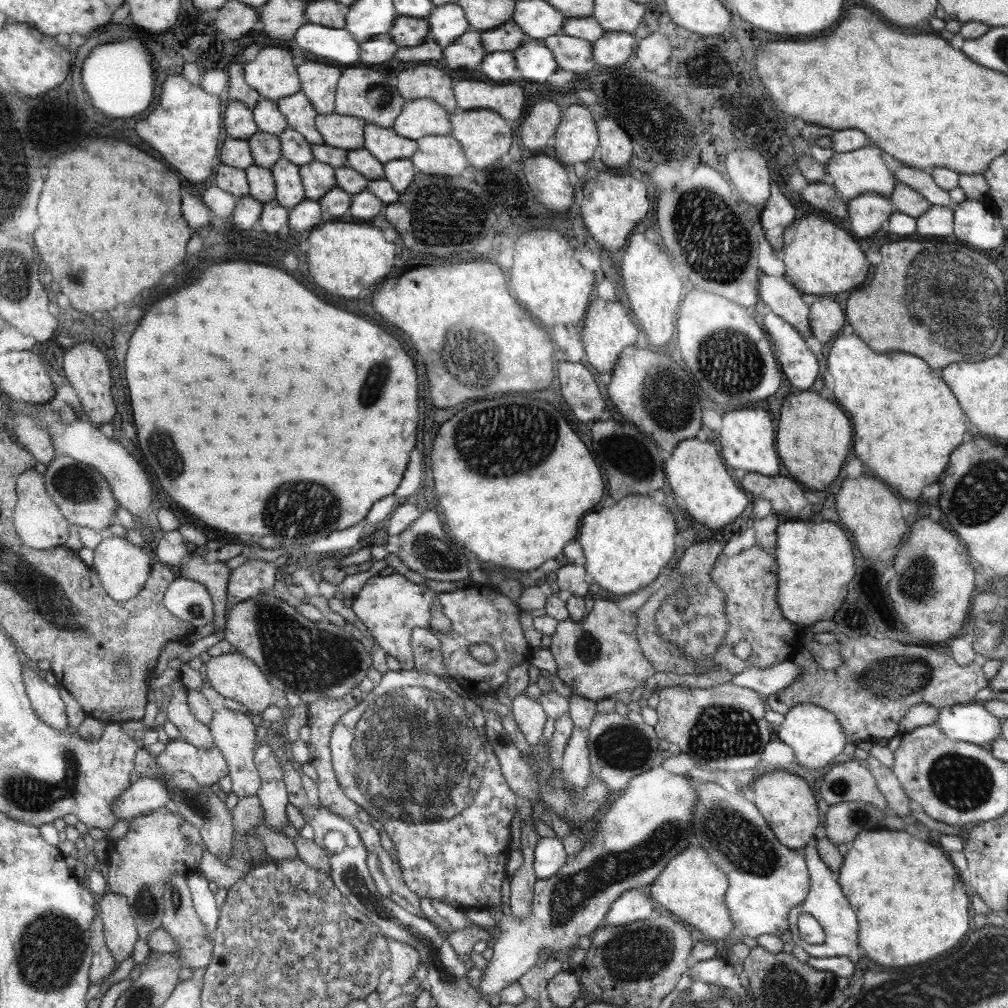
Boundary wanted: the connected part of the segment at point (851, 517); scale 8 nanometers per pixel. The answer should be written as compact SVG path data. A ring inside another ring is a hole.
M874 478L846 480L840 488L840 494L836 496L836 510L844 528L850 532L850 536L854 536L856 548L864 558L876 558L890 546L898 546L902 542L902 536L908 532L900 500L886 484Z

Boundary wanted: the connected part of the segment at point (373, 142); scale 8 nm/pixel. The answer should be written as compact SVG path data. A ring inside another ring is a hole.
M367 123L365 126L365 146L382 164L392 160L410 159L416 154L418 143L408 140L392 128Z

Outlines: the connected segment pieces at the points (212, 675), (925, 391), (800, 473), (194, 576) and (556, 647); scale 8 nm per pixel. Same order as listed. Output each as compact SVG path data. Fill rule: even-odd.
M235 652L234 654L222 654L204 665L203 678L206 685L212 686L220 696L240 702L248 708L249 714L260 715L272 704L272 682L262 672L261 667L254 661L246 659L246 656Z
M840 336L830 347L830 374L834 378L834 398L854 420L858 428L858 440L854 440L854 452L858 458L880 478L886 480L900 496L918 500L924 486L930 486L946 470L952 450L962 444L966 432L966 416L958 400L944 384L942 378L934 376L924 360L912 354L876 354L858 336Z
M806 390L790 394L784 400L777 440L778 452L782 452L782 460L786 460L790 474L810 488L824 490L836 480L848 458L852 446L852 424L834 402Z
M190 554L190 563L175 568L177 576L205 585L212 597L215 632L225 629L226 604L231 569L223 562L207 563L204 557Z
M596 600L593 610L582 621L560 621L548 648L558 666L558 678L570 687L572 694L599 701L618 692L633 692L642 680L654 676L654 666L643 656L636 636L639 618L622 612L616 602Z

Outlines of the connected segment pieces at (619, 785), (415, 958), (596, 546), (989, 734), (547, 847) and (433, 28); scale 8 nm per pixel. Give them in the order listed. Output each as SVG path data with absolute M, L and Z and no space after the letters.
M616 711L606 715L596 714L588 732L588 750L590 750L591 776L598 776L610 791L623 791L630 779L648 772L652 768L650 756L661 752L655 728L645 723L634 723Z
M390 939L390 952L393 954L390 982L407 985L420 963L419 952L413 946Z
M628 496L614 504L614 508L586 516L578 542L584 550L585 570L590 581L598 583L609 594L632 595L654 582L660 568L668 564L674 554L674 538L674 516L664 506L656 506L652 498L646 496Z
M982 702L941 708L935 722L944 736L985 747L998 737L1003 724L1003 720L992 716Z
M538 836L534 850L534 869L538 879L557 875L568 859L562 840L556 837Z
M457 3L434 6L432 14L425 20L429 21L431 39L437 41L442 48L454 44L471 29L465 9Z

